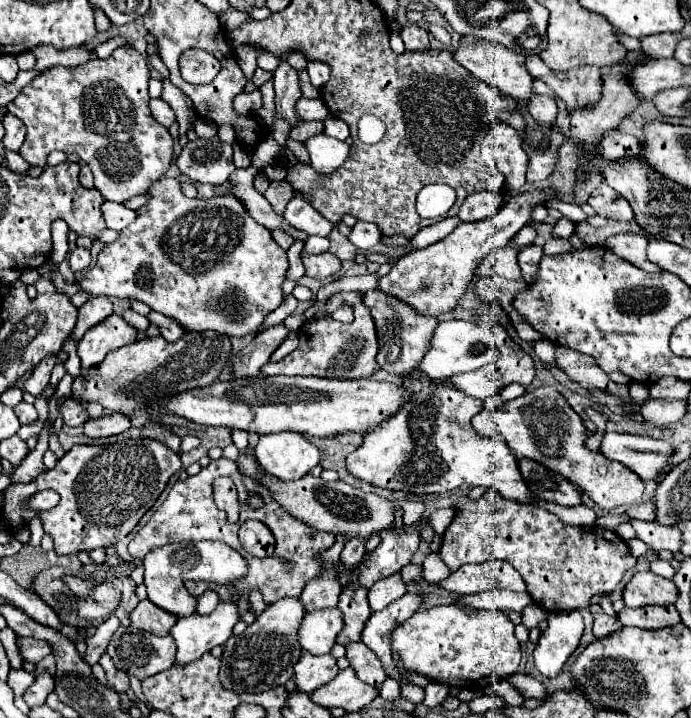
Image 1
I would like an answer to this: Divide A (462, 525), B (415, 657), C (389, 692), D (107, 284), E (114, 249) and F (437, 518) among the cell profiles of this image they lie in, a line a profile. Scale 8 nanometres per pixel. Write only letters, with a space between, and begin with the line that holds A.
A
B
C
D E
F

